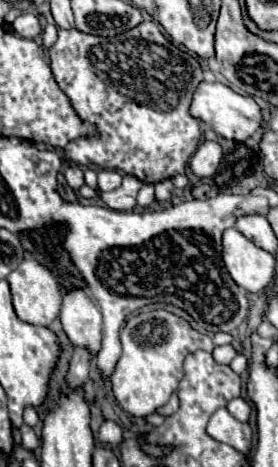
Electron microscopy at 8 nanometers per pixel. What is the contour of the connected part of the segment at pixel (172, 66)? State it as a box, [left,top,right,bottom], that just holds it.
[49,20,203,184]

